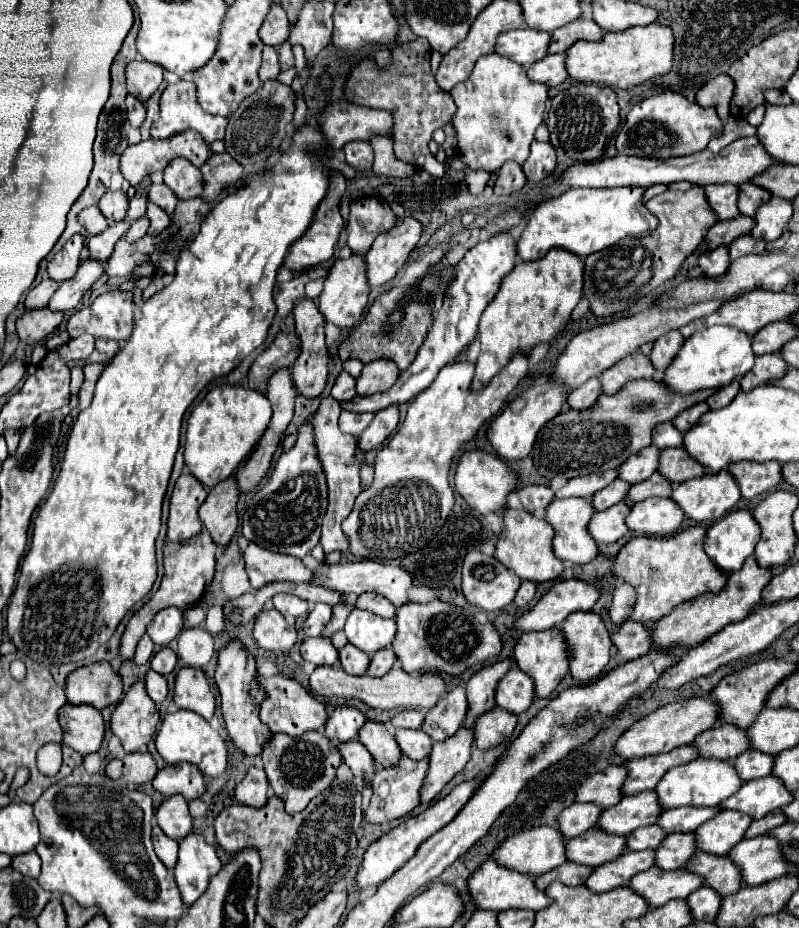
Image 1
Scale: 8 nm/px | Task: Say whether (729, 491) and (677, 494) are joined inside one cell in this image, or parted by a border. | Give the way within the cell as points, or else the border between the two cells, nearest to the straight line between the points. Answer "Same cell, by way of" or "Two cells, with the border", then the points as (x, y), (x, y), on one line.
Same cell, by way of (730, 488), (715, 486)

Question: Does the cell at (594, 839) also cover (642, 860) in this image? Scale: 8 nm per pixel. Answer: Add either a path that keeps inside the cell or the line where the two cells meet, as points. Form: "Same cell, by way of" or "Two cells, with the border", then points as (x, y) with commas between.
Two cells, with the border (594, 869), (597, 866), (601, 866), (601, 864), (605, 864), (605, 862), (617, 859), (626, 851)

